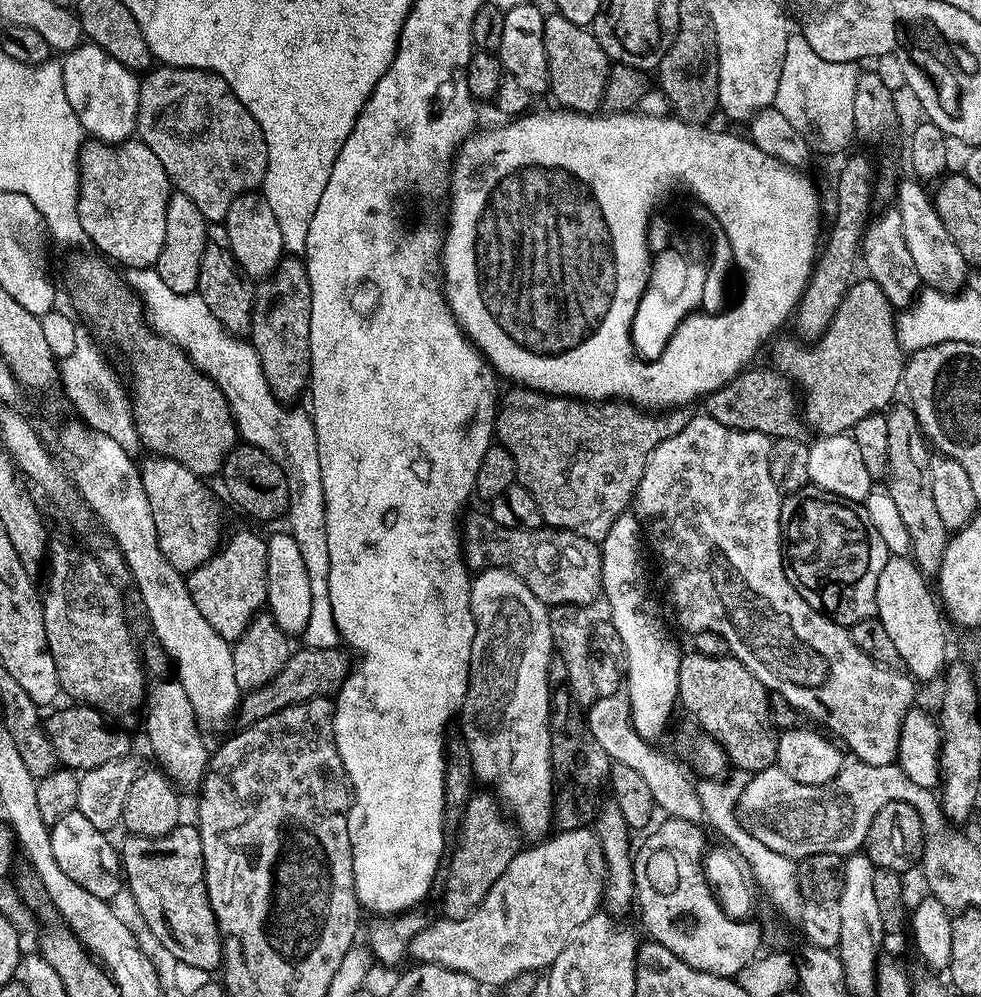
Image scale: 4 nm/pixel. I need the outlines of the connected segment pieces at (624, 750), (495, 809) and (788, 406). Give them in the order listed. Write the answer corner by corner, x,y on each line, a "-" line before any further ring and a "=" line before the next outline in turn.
623,695
600,697
592,703
591,708
587,709
586,717
590,734
594,734
596,741
606,750
609,761
612,764
631,766
650,786
656,808
661,813
664,811
665,817
695,824
700,824
704,820
702,804
696,793
696,784
692,780
688,781
689,773
671,755
668,757
666,753
659,752
653,741
638,734
632,721
632,711
=
480,791
468,800
464,816
458,825
460,833
456,836
456,849
453,852
451,849
450,852
452,869
444,880
443,912
449,920
461,920
470,915
482,902
482,898
486,898
490,886
494,886
494,882
502,878
506,866
510,866
510,862
522,848
521,833
506,815
500,801
491,791
=
771,366
765,368
749,367
739,372
729,384
723,384
709,396
703,397
703,411
714,422
730,426
743,432
761,432
763,436
781,440
782,438
801,439
806,432
802,419
802,404
798,399
797,389
787,376

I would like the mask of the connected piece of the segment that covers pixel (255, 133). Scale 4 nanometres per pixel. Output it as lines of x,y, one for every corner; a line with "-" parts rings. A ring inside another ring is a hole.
156,66
143,73
138,94
135,135
158,157
166,170
171,187
186,194
205,220
223,222
232,200
243,192
256,192
264,183
268,151
266,138
250,110
230,90
221,76
201,68

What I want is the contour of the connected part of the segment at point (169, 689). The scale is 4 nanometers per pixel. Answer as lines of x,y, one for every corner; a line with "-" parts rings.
154,638
141,641
139,645
141,664
149,684
145,705
148,708
144,728
159,767
168,774
172,782
182,790
197,789
208,768
210,748
207,748
200,732
200,721
190,703
189,695
179,680
172,675
171,661

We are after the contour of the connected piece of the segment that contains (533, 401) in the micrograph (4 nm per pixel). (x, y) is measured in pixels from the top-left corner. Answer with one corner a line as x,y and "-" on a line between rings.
512,386
509,389
505,396
503,393
502,407
496,413
494,436
503,448
510,450
510,458
514,458
517,481
523,488
530,490
530,494
534,494
534,502
538,502
538,510
542,510
542,518
547,527
570,530
574,534
582,534
582,538
590,538
597,542
604,541
606,534
610,534
610,526
614,526
616,519
629,511
636,495
638,482
646,470
650,450
666,442
666,438
678,434
691,422
694,415
693,409
688,406
677,406
664,411
649,410
626,400
581,400
574,396
550,396
547,392
535,392
533,388
523,386

